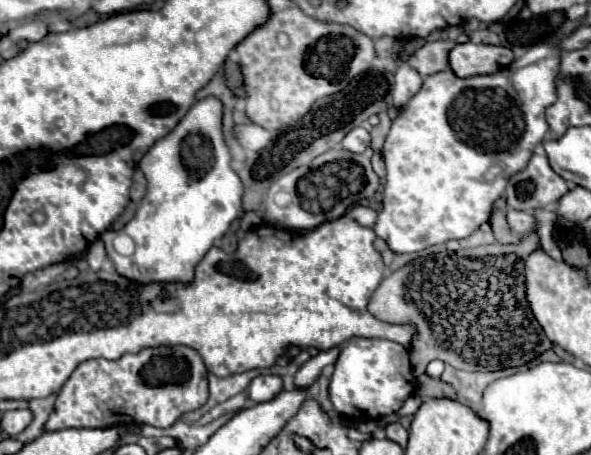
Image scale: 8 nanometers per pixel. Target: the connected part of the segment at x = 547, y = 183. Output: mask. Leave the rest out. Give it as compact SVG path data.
M532 154L528 166L510 178L506 200L514 210L534 212L556 204L568 190L566 180L550 168L548 158Z

